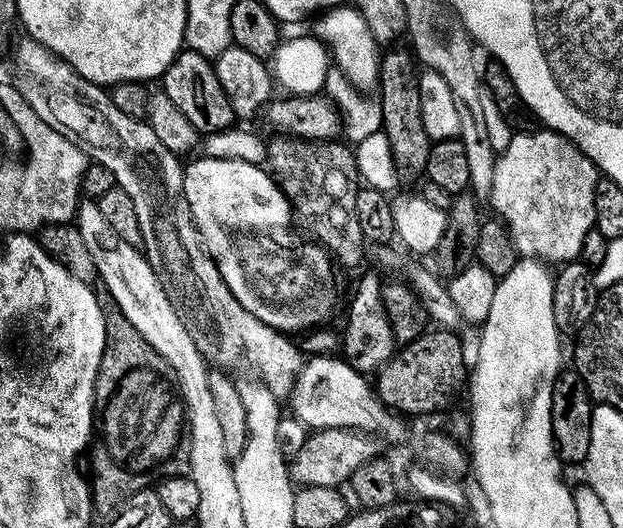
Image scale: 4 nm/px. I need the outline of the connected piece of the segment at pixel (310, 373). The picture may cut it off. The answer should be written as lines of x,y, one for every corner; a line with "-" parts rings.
322,353
305,362
300,382
295,384
292,392
294,411
299,421
317,429
344,427
351,431
373,433
378,437
387,435
390,439
400,438
402,423
398,420
399,416
378,398
371,380
369,383
366,380
369,378
346,362
345,358
330,358
334,357

